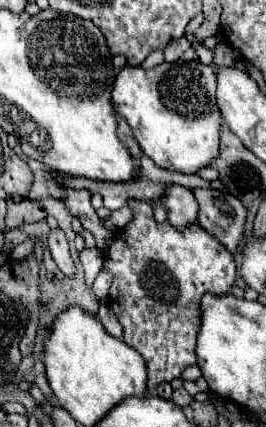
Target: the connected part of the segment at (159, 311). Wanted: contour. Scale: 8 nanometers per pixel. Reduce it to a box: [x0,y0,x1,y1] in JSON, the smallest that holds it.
[104,199,236,393]

